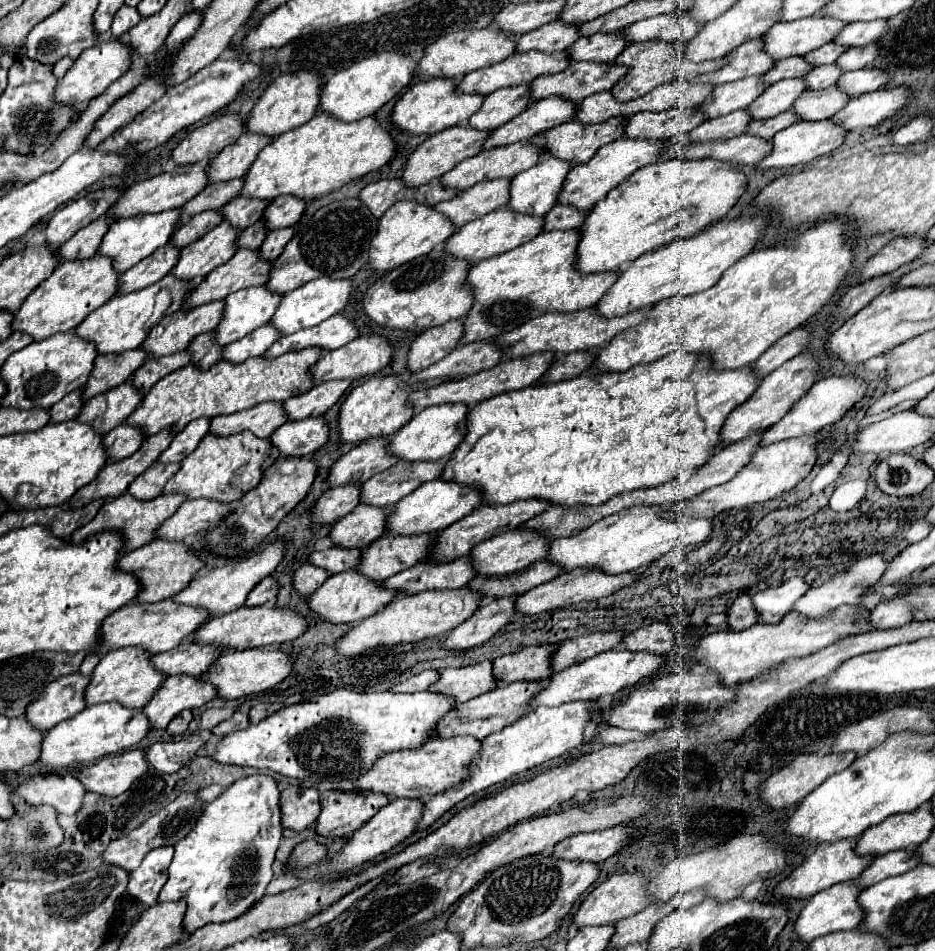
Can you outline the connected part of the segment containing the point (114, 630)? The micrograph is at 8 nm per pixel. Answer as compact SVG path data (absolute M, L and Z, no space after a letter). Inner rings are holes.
M164 599L158 603L130 603L112 615L108 615L102 623L102 645L96 653L108 653L110 649L142 645L150 653L164 653L168 649L178 647L184 639L194 635L194 631L210 617L206 609L178 605L172 599Z

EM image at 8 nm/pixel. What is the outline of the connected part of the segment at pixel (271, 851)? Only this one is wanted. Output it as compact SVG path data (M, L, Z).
M252 775L238 779L234 785L222 791L212 803L202 809L194 829L174 845L174 859L168 867L168 881L160 889L158 903L166 901L188 901L188 915L184 917L184 931L190 935L194 929L200 929L208 923L226 923L242 913L246 913L258 899L264 897L266 885L272 881L272 863L282 839L280 825L280 791L272 777L268 775Z

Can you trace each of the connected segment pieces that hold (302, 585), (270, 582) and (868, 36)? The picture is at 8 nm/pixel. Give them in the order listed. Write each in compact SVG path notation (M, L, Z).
M310 563L302 565L298 571L296 571L296 577L294 577L294 587L298 593L302 595L312 595L326 579L330 577L330 573L322 567L312 567Z
M266 577L250 591L250 595L246 599L246 605L256 607L256 605L264 605L266 601L274 603L276 595L278 595L278 589L280 589L280 583L274 577Z
M878 19L878 21L866 21L866 23L850 23L846 25L846 29L834 39L836 43L842 45L868 45L878 41L878 37L882 37L882 33L886 33L886 19Z

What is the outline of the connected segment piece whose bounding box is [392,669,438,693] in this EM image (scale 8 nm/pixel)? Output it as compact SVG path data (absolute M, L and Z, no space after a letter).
M430 669L430 671L422 671L420 675L410 677L410 679L404 681L404 683L394 685L392 691L398 691L398 693L416 693L416 691L426 691L434 681L438 681L438 671Z

